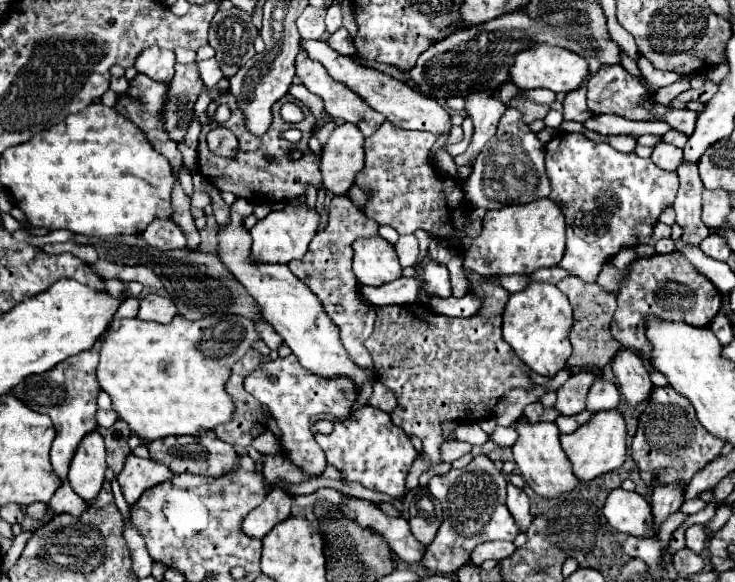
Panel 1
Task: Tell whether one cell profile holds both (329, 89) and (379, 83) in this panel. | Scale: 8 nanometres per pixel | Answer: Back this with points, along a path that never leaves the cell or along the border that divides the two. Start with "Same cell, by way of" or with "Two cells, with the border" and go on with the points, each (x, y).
Two cells, with the border (326, 70), (336, 82), (341, 82), (352, 90), (353, 93), (359, 94), (360, 98), (363, 98), (368, 105)

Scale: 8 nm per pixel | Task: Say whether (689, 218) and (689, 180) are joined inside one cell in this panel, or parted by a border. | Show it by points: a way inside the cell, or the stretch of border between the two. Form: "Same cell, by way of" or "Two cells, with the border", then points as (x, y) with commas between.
Same cell, by way of (694, 198)

